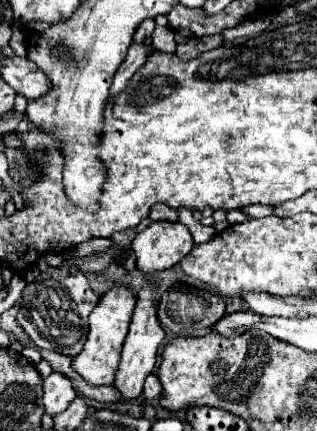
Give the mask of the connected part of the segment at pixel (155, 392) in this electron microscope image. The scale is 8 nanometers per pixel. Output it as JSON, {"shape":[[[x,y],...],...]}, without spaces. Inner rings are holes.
{"shape":[[[151,374],[151,376],[147,376],[147,380],[145,380],[143,398],[145,398],[145,400],[153,400],[153,398],[159,398],[159,396],[161,396],[161,382],[159,382],[157,374]]]}

